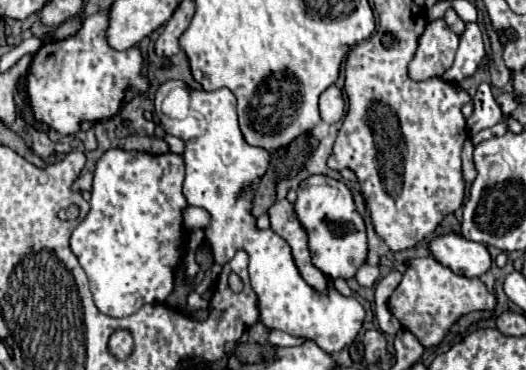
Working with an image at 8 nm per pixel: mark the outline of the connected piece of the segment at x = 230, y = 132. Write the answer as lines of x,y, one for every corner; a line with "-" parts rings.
167,80
155,94
155,106
161,126
167,134
173,134
185,142
185,182
183,196
189,206
205,208
211,214
211,222
205,228
205,240
219,266
227,264
239,250
249,254
249,276
255,294
259,296
261,322
267,330
283,330
295,338
313,340
321,350
337,354
349,342
355,340
361,330
365,310
351,296
341,296
333,282
327,282
323,292
315,292
299,274
293,262
291,246
275,234
271,228
257,228
257,218
251,214
257,182
267,170
269,152
265,148
251,146
243,140
243,132
237,122
237,100
231,90
219,88
213,92
199,90
193,98
195,116
171,118
165,116
159,106
161,100
177,86
185,86
181,80

